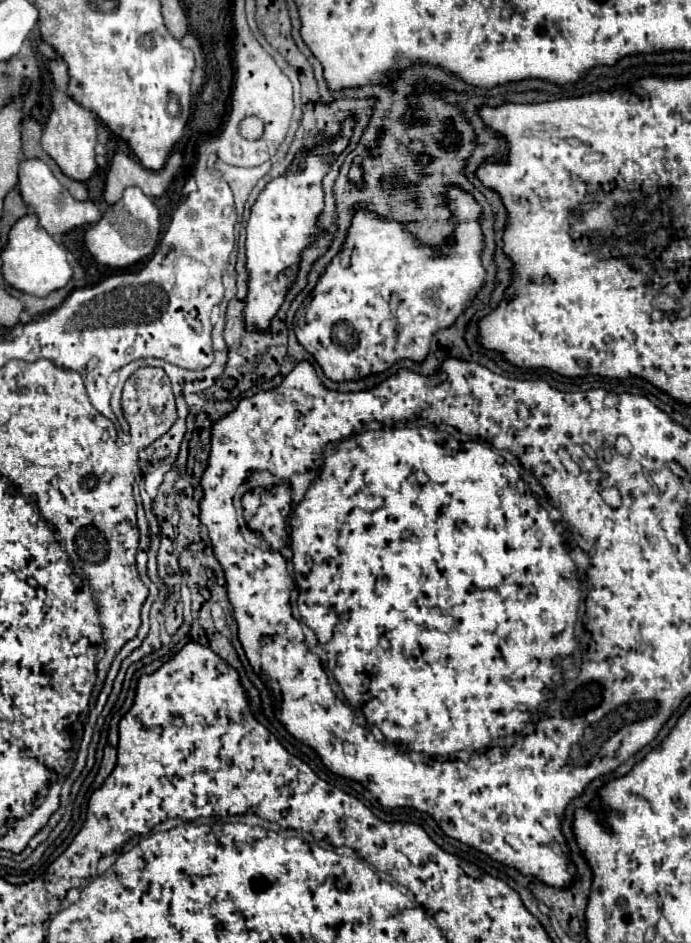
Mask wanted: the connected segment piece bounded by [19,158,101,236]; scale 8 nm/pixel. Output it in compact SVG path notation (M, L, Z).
M37 158L21 160L21 164L19 164L19 190L21 190L23 202L37 214L39 224L51 236L53 234L65 234L65 232L69 232L77 226L83 226L83 224L95 224L101 218L101 212L99 212L97 204L93 204L91 200L85 200L85 202L75 200L67 192L67 188L63 188L59 184L59 180L53 176L51 168Z

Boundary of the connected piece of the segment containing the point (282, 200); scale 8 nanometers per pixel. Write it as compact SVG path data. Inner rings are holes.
M347 120L343 124L343 134L337 136L335 140L323 140L321 146L317 146L313 152L309 154L299 154L295 158L295 162L291 164L291 168L271 180L265 190L259 194L255 206L251 208L251 218L247 224L247 270L249 270L249 294L247 294L247 306L245 306L245 324L249 330L267 330L273 316L277 314L279 306L283 304L285 292L289 290L289 286L295 282L297 278L297 268L299 268L299 254L305 246L309 246L309 242L313 240L313 236L317 232L321 232L317 228L317 216L323 210L323 188L321 188L321 180L327 174L327 170L331 168L331 162L335 158L335 154L343 152L349 144L349 136L353 130L353 122Z

